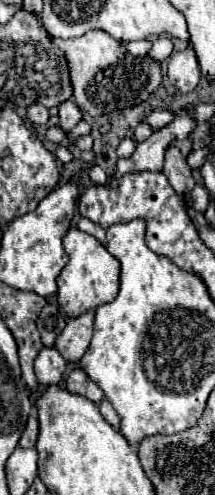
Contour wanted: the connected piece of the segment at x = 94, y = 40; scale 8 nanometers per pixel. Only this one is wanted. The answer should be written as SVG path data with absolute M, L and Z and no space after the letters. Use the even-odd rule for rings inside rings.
M90 30L84 36L70 40L54 38L54 44L66 54L74 86L74 102L82 112L88 112L94 118L146 102L164 80L160 62L150 56L132 56L120 40L104 30Z

